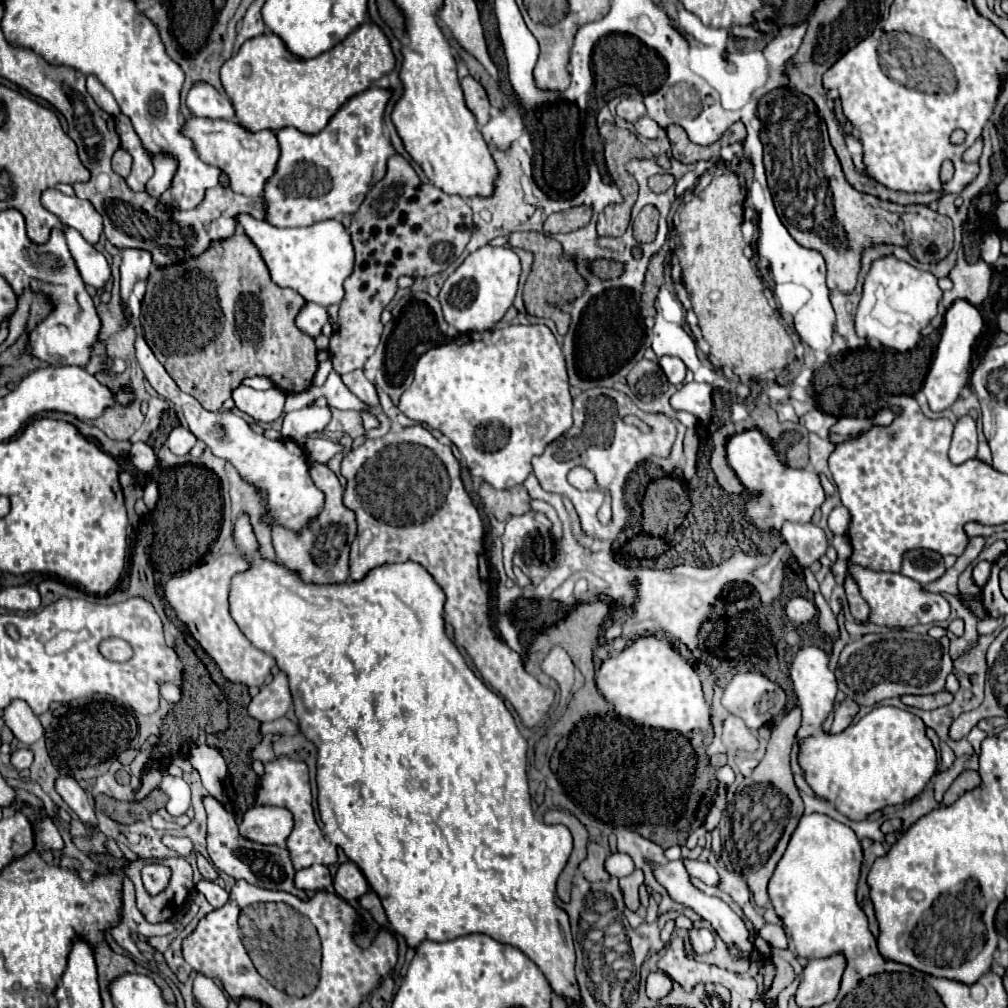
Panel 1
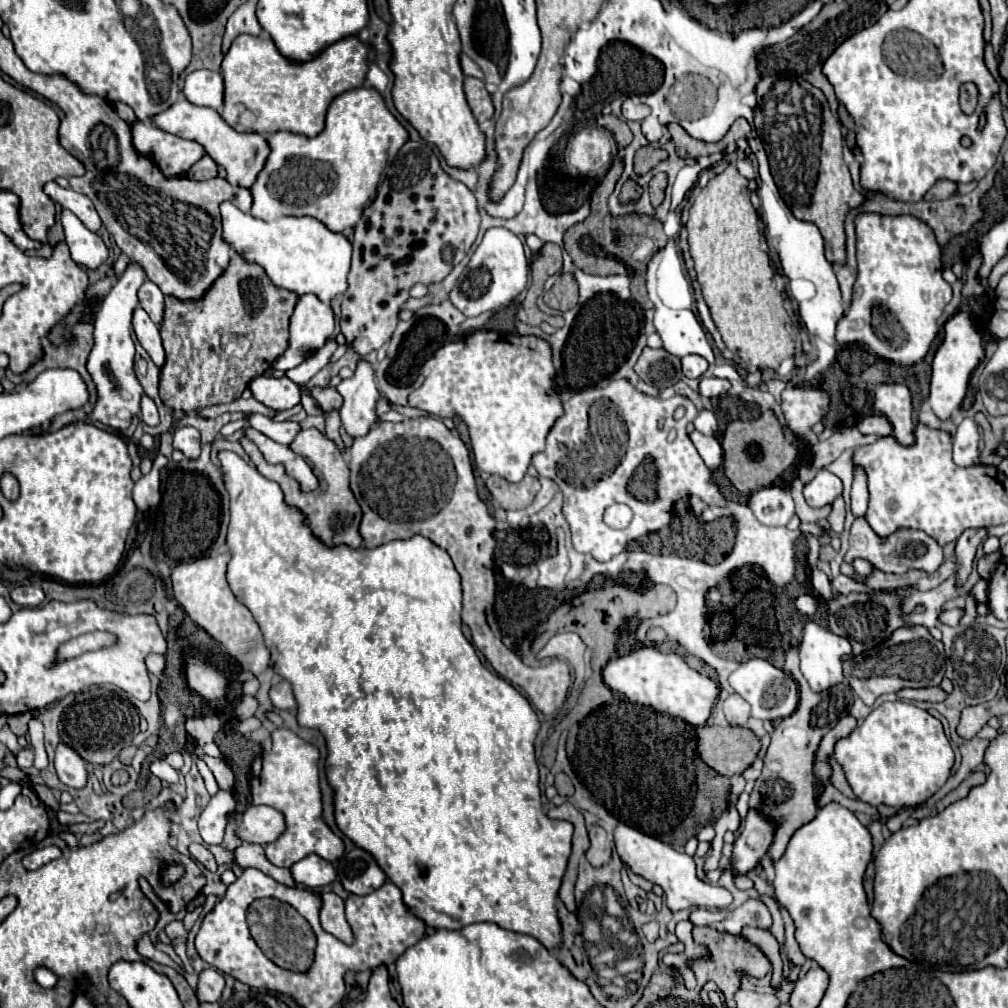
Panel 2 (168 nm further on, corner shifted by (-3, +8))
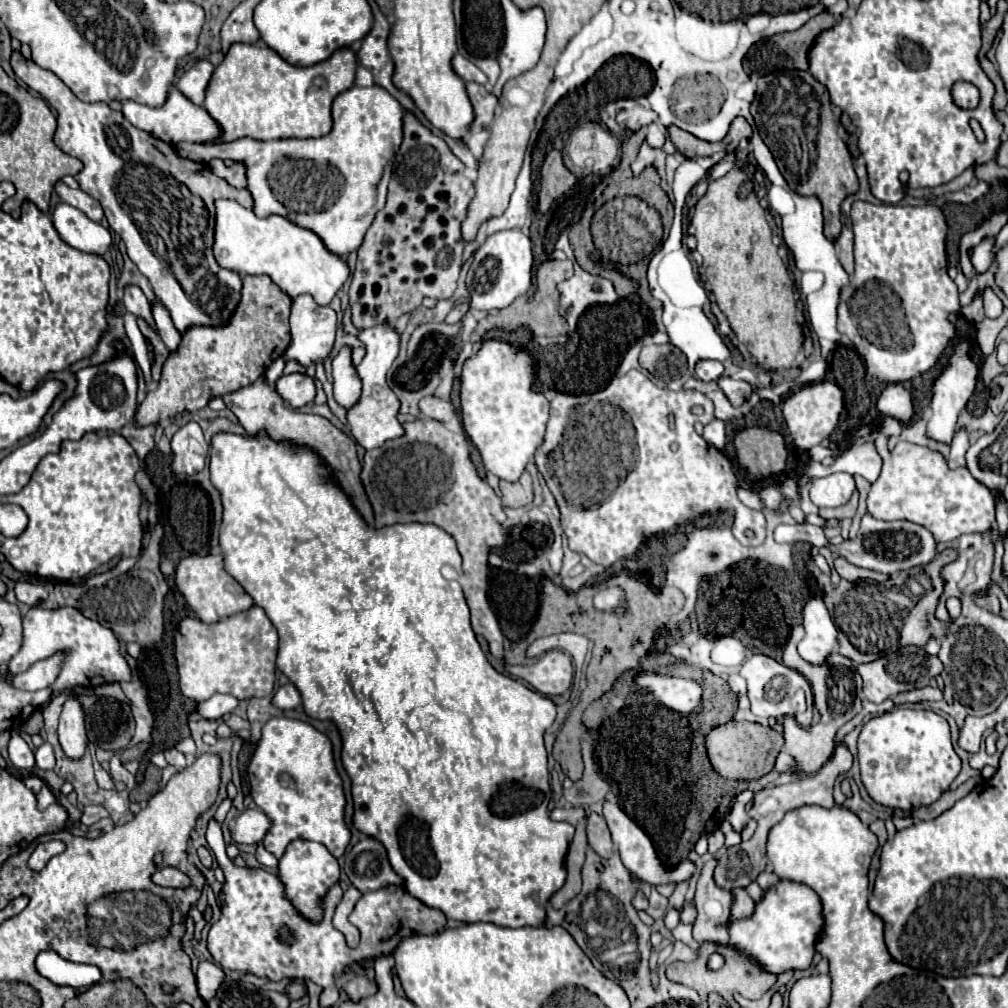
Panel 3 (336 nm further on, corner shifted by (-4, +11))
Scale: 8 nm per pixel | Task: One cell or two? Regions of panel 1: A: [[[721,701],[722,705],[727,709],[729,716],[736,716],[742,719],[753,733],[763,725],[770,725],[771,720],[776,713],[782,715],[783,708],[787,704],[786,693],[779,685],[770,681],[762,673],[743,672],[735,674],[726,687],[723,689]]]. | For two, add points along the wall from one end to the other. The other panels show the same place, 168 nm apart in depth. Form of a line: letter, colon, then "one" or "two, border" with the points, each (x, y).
A: one

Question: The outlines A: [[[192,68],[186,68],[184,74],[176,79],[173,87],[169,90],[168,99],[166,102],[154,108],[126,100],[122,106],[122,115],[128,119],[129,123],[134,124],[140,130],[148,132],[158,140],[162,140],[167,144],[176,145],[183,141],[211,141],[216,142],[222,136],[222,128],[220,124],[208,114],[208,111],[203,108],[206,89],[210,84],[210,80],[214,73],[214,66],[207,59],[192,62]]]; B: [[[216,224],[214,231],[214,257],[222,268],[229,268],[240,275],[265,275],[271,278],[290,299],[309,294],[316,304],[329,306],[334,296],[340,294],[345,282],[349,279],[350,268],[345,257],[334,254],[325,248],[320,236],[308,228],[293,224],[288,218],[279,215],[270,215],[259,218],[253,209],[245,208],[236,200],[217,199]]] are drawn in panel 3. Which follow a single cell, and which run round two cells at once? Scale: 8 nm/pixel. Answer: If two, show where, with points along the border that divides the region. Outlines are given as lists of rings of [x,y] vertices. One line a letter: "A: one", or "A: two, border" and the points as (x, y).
A: two, border (174, 86), (191, 101), (202, 106)
B: one

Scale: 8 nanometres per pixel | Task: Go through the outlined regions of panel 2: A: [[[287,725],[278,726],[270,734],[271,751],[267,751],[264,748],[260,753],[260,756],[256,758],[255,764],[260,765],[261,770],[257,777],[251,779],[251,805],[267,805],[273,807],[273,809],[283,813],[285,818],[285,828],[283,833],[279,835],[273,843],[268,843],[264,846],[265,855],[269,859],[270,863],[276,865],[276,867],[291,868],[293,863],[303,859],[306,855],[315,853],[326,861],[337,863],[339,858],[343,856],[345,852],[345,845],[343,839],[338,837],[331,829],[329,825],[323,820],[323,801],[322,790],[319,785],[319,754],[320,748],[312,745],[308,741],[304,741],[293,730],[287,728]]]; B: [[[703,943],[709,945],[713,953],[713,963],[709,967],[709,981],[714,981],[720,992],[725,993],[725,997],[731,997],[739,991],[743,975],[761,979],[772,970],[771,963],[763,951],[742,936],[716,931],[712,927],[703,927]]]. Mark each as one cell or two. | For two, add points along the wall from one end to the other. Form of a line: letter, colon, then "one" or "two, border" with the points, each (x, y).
A: one
B: one

